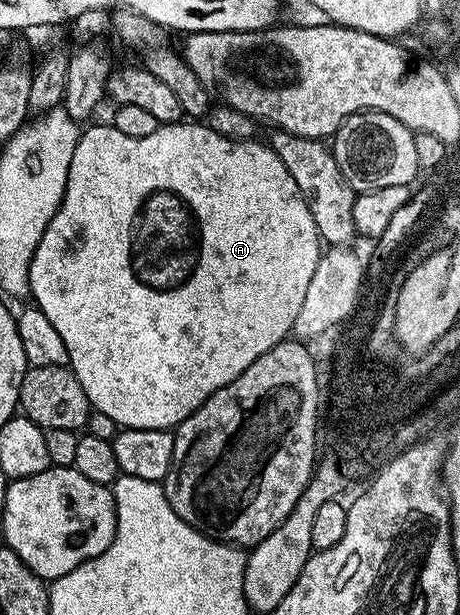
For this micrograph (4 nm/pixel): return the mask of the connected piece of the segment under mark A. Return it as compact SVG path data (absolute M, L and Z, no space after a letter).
M191 119L160 125L153 135L145 135L145 139L121 135L121 131L117 131L111 123L94 125L87 127L92 129L84 128L80 132L79 142L73 151L73 163L69 163L63 202L49 227L45 227L41 243L37 243L37 251L29 267L30 296L35 297L34 304L45 311L49 323L53 323L54 329L60 333L69 351L69 368L77 375L81 387L85 387L85 395L91 400L94 412L109 415L109 419L124 429L174 430L217 391L221 391L221 387L233 383L233 379L237 379L249 363L261 359L265 351L284 341L294 330L297 311L301 311L305 291L309 291L309 281L317 271L321 238L293 177L270 145L262 140L234 141L213 131L210 125Z

